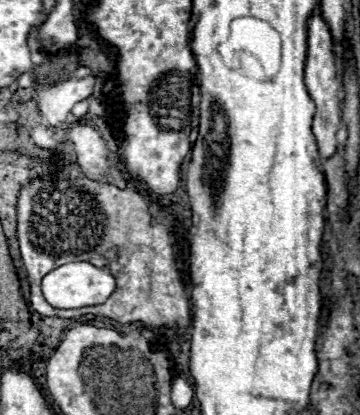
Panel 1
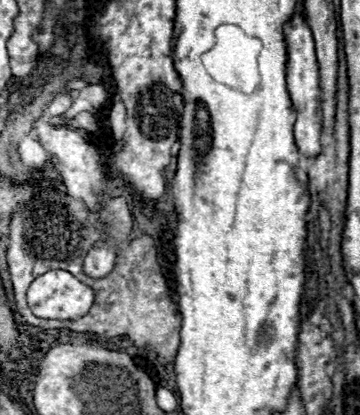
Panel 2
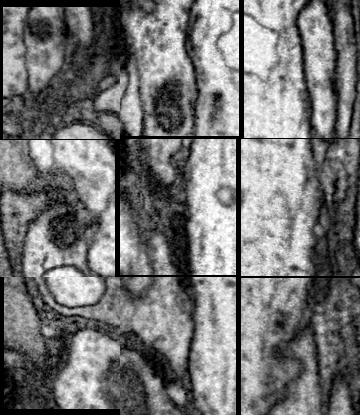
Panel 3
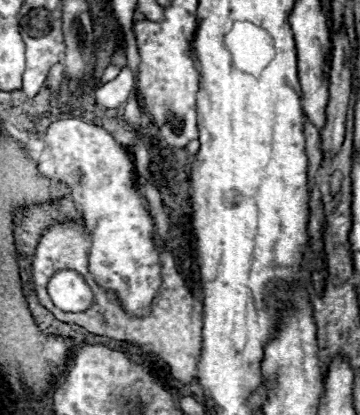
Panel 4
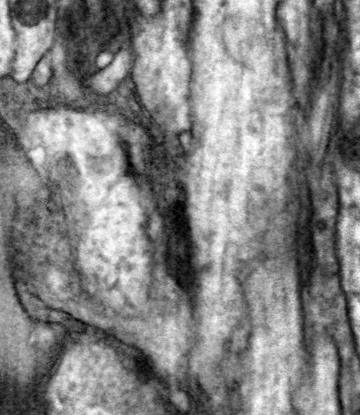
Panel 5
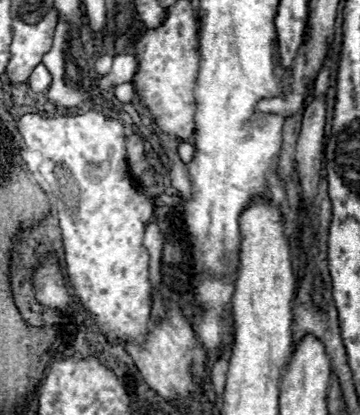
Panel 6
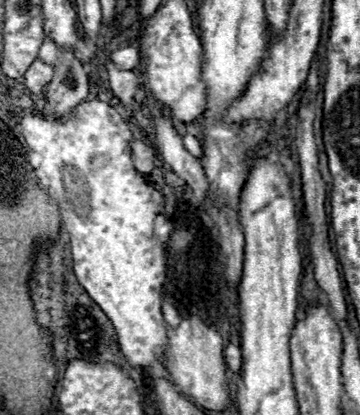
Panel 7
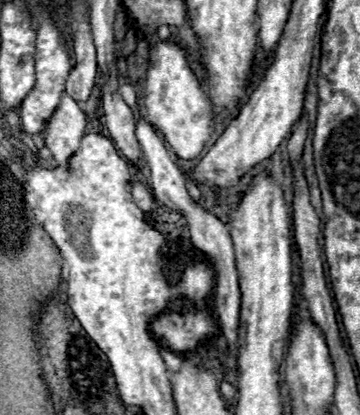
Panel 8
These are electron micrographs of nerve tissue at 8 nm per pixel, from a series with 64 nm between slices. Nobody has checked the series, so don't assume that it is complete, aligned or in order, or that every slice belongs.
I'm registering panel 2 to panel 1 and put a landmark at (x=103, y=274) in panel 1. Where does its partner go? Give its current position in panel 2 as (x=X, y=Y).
(x=88, y=283)

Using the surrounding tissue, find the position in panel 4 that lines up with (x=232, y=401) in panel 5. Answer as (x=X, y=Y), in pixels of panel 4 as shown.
(x=246, y=411)

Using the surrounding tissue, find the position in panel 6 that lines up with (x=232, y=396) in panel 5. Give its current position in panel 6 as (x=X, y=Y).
(x=222, y=405)

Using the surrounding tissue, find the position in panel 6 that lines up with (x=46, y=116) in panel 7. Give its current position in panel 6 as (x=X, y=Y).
(x=47, y=120)

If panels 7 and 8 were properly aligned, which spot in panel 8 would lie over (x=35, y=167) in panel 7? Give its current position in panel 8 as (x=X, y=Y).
(x=31, y=203)

